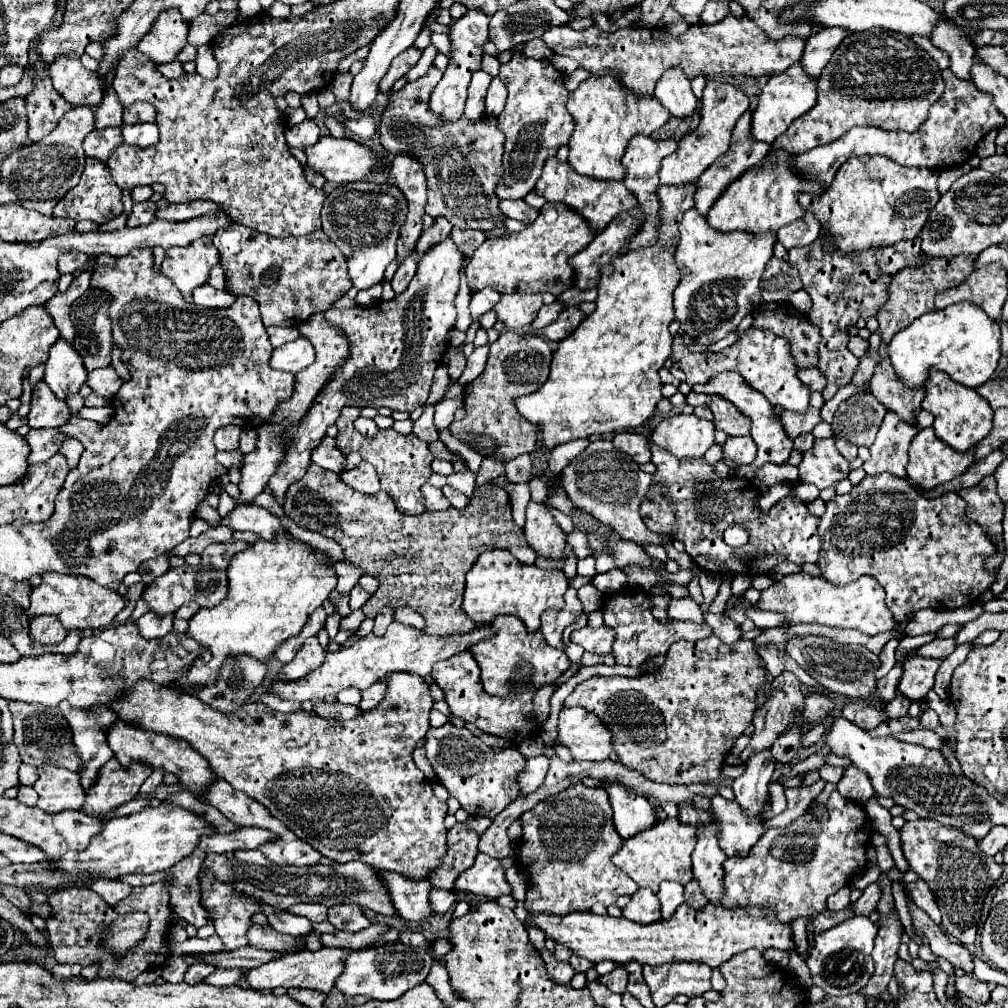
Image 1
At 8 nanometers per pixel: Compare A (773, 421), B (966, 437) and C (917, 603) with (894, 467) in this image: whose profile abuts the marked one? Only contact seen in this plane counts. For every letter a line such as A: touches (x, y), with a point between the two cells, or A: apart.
A: apart
B: touches (931, 415)
C: touches (887, 472)

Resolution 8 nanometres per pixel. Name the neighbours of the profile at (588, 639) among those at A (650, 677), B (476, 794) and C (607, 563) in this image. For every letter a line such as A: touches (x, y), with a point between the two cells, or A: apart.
A: apart
B: apart
C: apart

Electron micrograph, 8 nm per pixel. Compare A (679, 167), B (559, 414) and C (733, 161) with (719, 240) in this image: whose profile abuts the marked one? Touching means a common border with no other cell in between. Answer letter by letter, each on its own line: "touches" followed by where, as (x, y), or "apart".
A: apart
B: touches (678, 263)
C: touches (699, 212)

